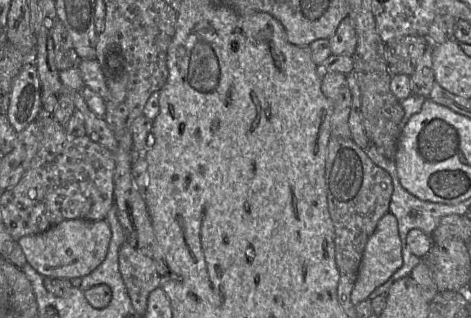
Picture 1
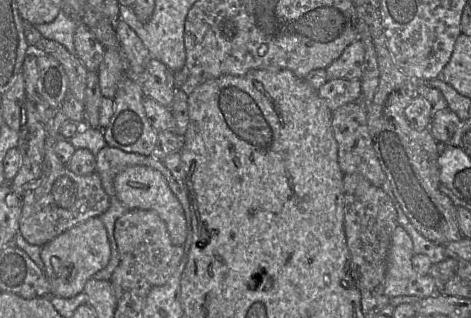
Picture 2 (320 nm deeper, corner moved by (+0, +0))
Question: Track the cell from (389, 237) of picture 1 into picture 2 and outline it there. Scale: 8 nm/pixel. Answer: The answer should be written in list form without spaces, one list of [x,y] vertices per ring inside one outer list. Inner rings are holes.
[[[398,225],[391,239],[385,275],[385,294],[395,296],[417,296],[420,299],[437,294],[434,279],[420,275],[412,265],[413,242],[406,230]]]

